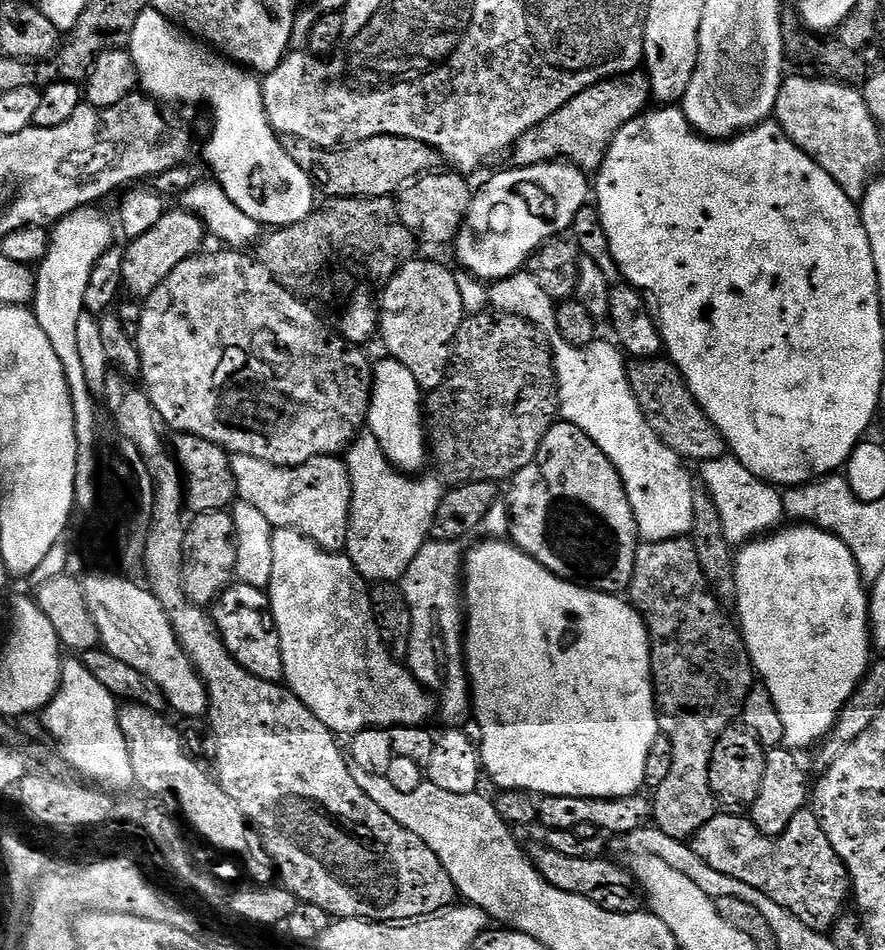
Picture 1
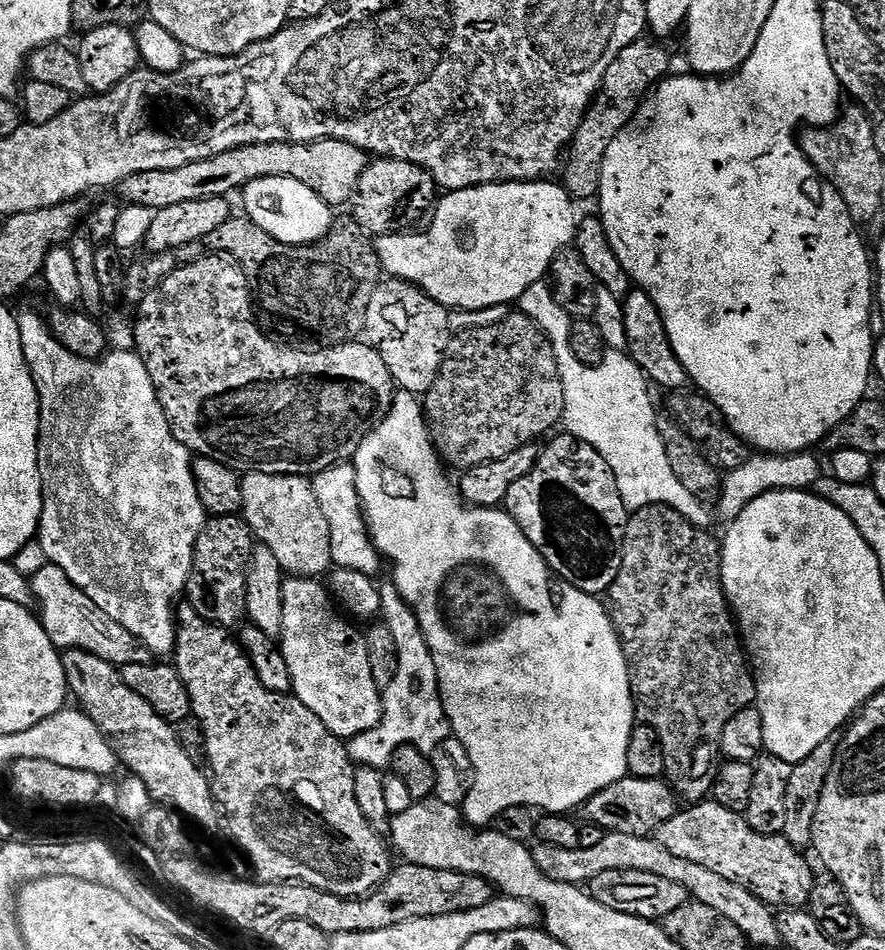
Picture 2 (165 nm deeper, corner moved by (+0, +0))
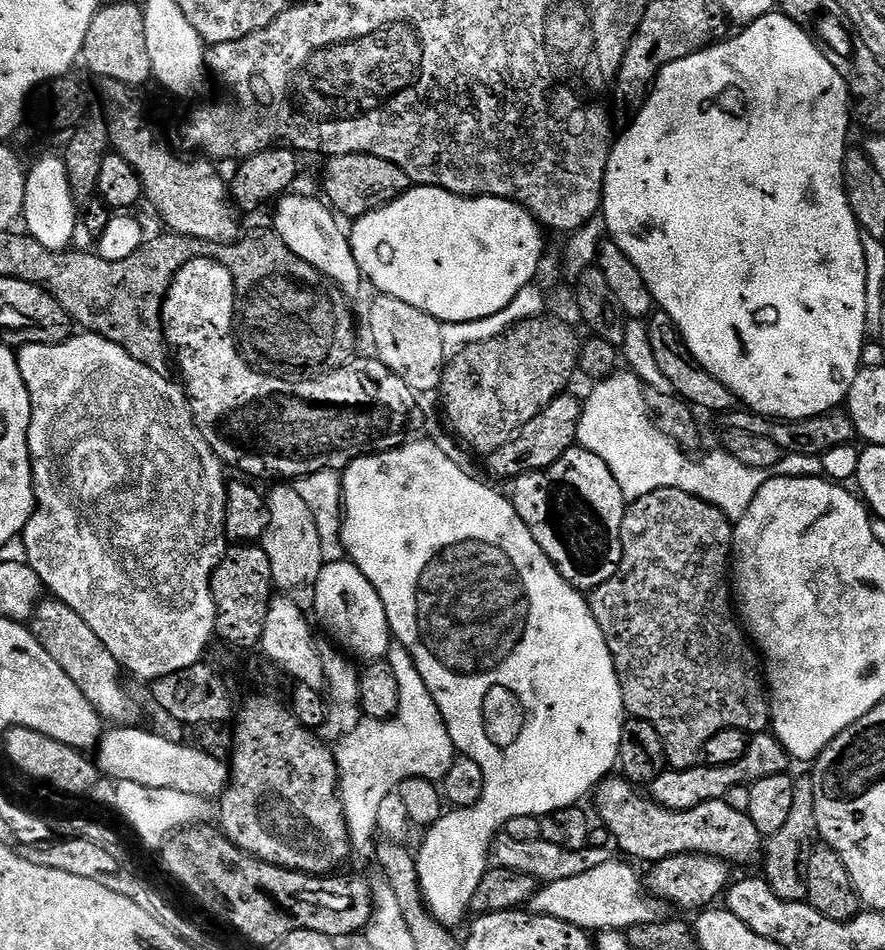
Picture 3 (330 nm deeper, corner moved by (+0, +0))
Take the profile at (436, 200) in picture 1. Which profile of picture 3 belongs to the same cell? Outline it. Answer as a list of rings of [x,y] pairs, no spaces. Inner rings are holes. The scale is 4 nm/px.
[[[351,152],[345,156],[331,157],[327,164],[328,169],[322,177],[323,195],[335,211],[353,218],[364,216],[391,200],[397,200],[410,187],[408,175],[402,169],[394,166],[394,162],[386,162],[377,156]]]

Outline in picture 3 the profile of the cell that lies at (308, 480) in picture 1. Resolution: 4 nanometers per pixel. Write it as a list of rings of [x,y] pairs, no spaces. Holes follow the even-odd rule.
[[[291,487],[276,488],[272,493],[269,491],[266,499],[270,526],[266,530],[262,546],[266,550],[266,558],[270,558],[275,591],[294,602],[295,606],[311,610],[318,586],[318,574],[326,563],[322,558],[322,538],[318,538],[314,514]]]

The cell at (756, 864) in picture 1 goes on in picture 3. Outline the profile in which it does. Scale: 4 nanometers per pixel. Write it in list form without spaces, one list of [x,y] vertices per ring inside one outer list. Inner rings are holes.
[[[616,774],[602,781],[594,789],[596,796],[596,812],[600,815],[599,823],[608,828],[612,835],[615,847],[620,847],[633,861],[648,860],[655,862],[665,860],[671,856],[687,856],[695,854],[698,856],[716,856],[719,860],[728,861],[729,865],[748,864],[760,852],[762,837],[758,826],[750,819],[747,812],[734,810],[734,806],[723,800],[711,800],[702,806],[694,806],[690,810],[675,812],[666,810],[660,804],[655,804],[647,795],[639,796],[637,789],[623,775]]]

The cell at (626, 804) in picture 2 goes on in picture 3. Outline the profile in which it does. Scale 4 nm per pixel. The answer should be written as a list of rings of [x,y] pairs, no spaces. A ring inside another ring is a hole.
[[[764,730],[749,739],[746,754],[742,754],[738,762],[726,766],[697,766],[686,770],[666,770],[661,776],[652,780],[650,798],[666,810],[675,812],[690,810],[711,800],[723,800],[724,795],[735,788],[750,786],[774,774],[785,774],[789,771],[788,764],[790,765],[790,757],[780,739],[773,736],[771,731]]]

